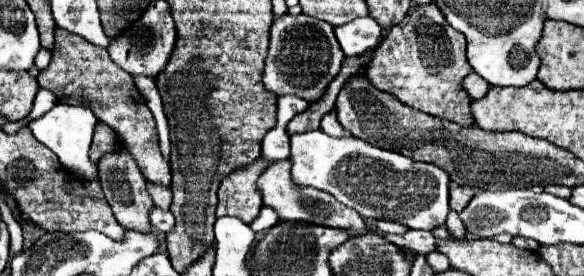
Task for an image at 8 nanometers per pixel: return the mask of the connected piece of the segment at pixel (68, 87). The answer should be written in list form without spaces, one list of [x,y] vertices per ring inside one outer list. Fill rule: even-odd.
[[[57,27],[53,59],[47,65],[47,69],[39,73],[37,81],[39,87],[49,89],[57,97],[57,103],[89,107],[101,123],[109,125],[121,137],[129,153],[135,157],[147,181],[159,185],[171,183],[169,163],[163,159],[157,143],[155,119],[149,107],[145,105],[143,97],[139,95],[133,77],[127,75],[127,71],[123,71],[121,67],[115,67],[115,63],[111,63],[111,57],[103,47],[91,45],[83,37]]]

